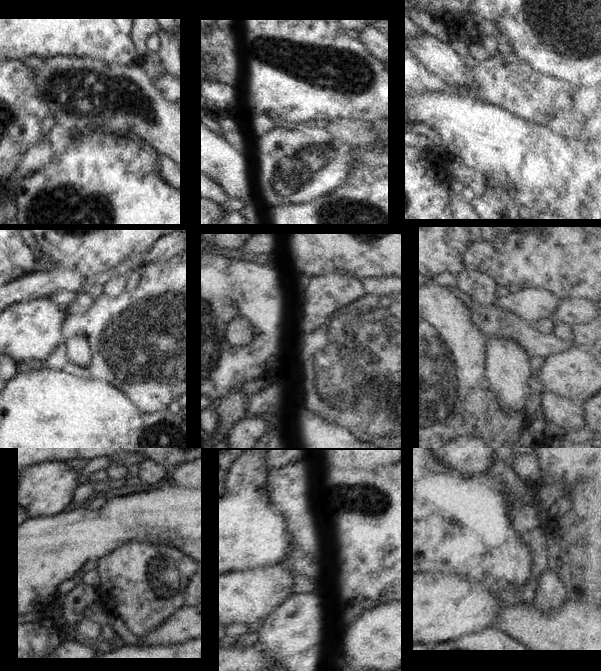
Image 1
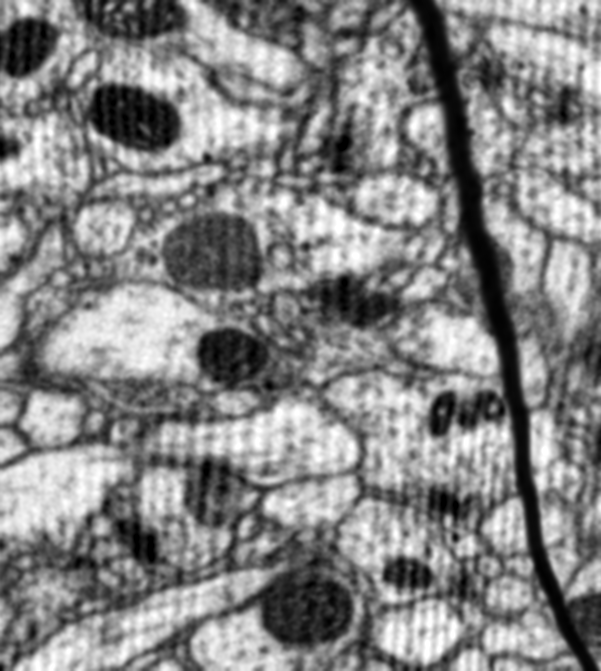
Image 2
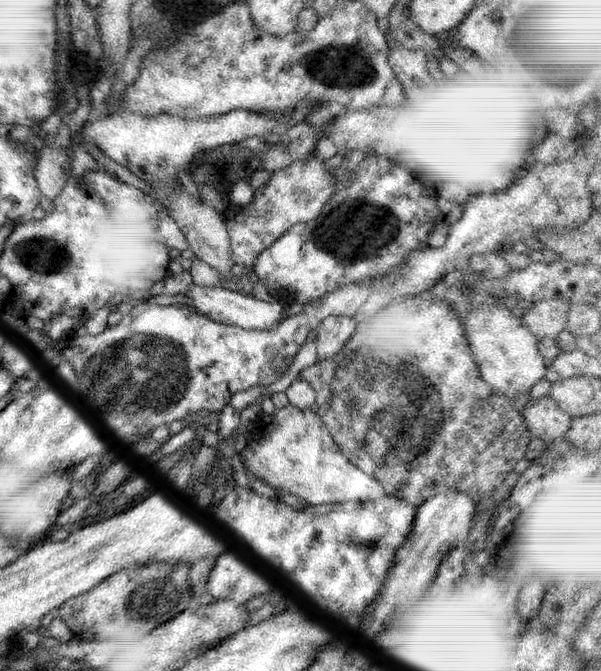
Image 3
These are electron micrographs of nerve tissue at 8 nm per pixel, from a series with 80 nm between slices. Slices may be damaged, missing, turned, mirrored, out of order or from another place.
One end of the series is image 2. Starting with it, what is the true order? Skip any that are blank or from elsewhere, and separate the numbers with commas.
2, 1, 3

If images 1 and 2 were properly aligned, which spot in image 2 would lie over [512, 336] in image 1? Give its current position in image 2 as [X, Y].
[575, 223]

